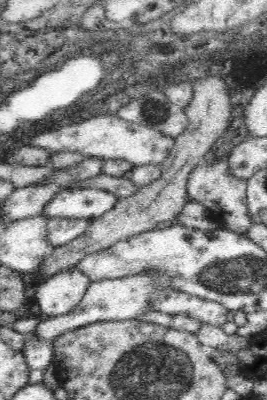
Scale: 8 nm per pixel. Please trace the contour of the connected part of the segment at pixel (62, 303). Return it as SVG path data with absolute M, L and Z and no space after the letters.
M76 265L54 273L54 276L48 277L44 284L40 284L36 290L34 299L36 312L47 318L57 317L74 310L88 291L91 282L92 280L86 273L76 269Z

